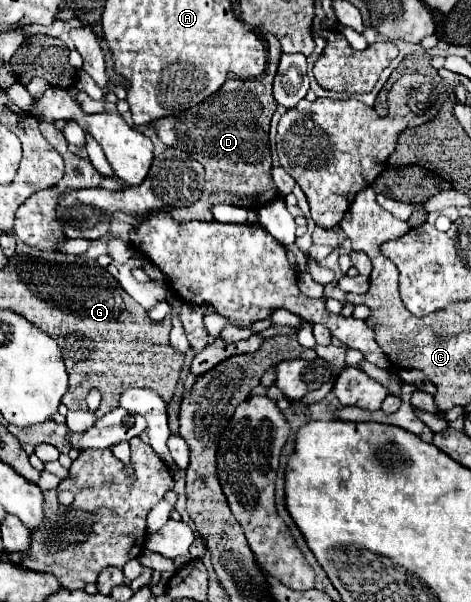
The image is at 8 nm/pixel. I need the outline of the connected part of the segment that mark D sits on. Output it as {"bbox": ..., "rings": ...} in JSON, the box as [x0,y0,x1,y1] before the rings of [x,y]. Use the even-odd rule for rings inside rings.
{"bbox":[152,33,280,221],"rings":[[[264,33],[268,43],[268,67],[258,79],[226,79],[226,83],[202,103],[182,111],[180,115],[168,115],[152,123],[158,139],[168,145],[186,151],[192,159],[200,161],[206,171],[206,183],[198,203],[182,209],[170,209],[172,217],[184,221],[212,221],[210,207],[214,203],[228,203],[246,209],[260,209],[278,197],[278,189],[270,177],[272,153],[270,153],[270,119],[276,111],[272,97],[272,81],[280,61],[280,47],[274,35]]]}

